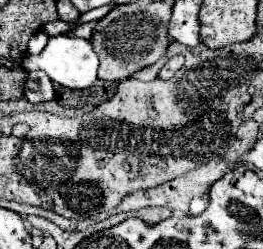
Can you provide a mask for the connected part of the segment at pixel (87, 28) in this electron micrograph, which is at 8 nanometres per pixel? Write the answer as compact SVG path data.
M95 20L95 21L91 21L89 23L83 24L81 25L81 27L78 27L75 31L69 32L67 36L90 39L98 21L99 20Z

